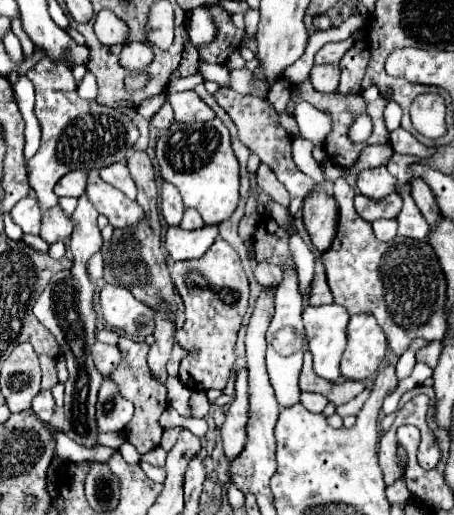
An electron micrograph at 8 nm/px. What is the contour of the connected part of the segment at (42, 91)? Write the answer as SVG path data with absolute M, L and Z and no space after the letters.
M44 57L34 69L26 73L36 89L34 113L42 125L42 143L38 153L28 161L28 181L34 189L40 207L48 209L58 205L54 185L70 171L108 167L124 161L126 153L134 147L140 133L128 115L114 107L100 105L96 101L80 99L72 69L66 61Z

